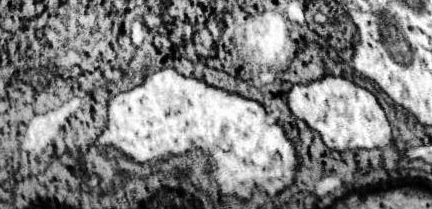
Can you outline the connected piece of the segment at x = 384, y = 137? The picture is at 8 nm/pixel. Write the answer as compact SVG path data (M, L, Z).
M326 75L310 85L294 85L288 93L290 111L322 135L322 141L336 151L344 149L384 149L394 145L392 129L376 97L346 77Z

